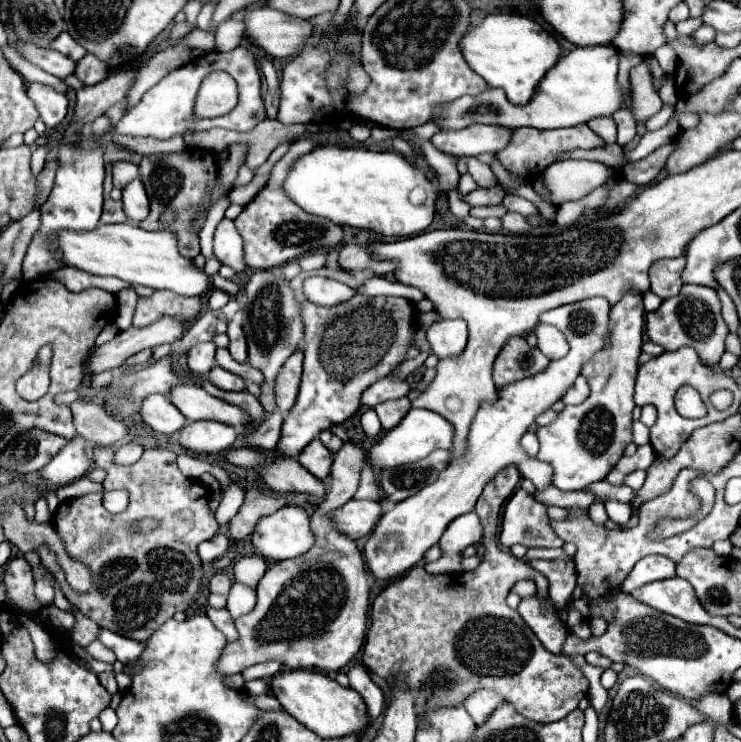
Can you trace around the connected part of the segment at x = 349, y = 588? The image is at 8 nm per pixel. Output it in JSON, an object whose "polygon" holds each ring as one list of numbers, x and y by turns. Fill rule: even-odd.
{"polygon":[[358,439,344,443,332,463,332,485,326,493,324,503,310,517,310,529,314,531,314,547,306,551,306,555,298,555,294,559,276,561,266,575,260,579,256,593,258,603,252,613,236,619,238,639,234,643,226,643,216,667,220,675,234,675,244,671,250,665,264,661,280,661,286,669,314,669,314,671,338,671,342,669,362,647,364,631,366,631,366,615,368,615,368,571,364,559,352,539,334,531,332,523,324,517,326,511,332,511,346,501,352,499,358,489,360,469,364,465,364,453,358,447]]}

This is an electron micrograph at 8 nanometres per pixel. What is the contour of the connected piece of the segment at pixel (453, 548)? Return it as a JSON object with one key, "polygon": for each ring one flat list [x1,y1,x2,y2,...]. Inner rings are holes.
{"polygon":[[466,513,460,515,458,519,454,519,454,523,450,523,450,527,444,531,442,539,440,539,440,547,444,551,442,559,434,561,434,563,426,563,424,569,432,575,450,575,450,573,460,573,460,553,468,547,468,545,476,545,482,539,482,523,478,519,478,515]]}

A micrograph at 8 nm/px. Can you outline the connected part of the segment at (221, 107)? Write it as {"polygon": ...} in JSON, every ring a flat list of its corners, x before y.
{"polygon":[[223,71,211,72,200,86,194,113,198,117,224,115,237,102,238,91,234,79]]}

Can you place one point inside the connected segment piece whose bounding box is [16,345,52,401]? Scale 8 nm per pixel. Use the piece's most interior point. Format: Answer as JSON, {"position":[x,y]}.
{"position":[35,383]}

